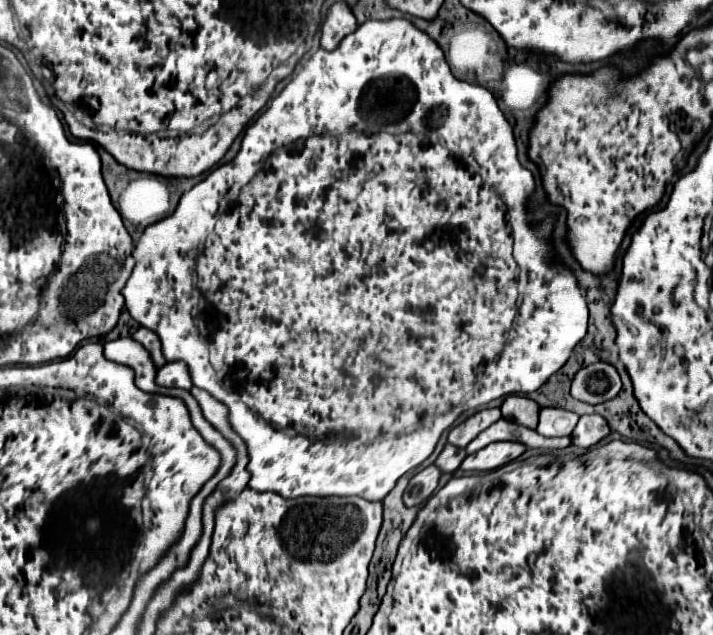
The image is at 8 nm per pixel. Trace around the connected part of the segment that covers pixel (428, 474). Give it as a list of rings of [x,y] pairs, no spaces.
[[[428,466],[424,470],[420,470],[418,474],[412,476],[406,492],[404,492],[404,504],[406,506],[420,506],[422,502],[428,500],[428,496],[436,490],[438,486],[438,476],[442,472],[436,466]]]

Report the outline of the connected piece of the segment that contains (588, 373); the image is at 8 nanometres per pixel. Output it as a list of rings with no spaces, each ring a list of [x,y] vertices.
[[[596,362],[580,368],[572,380],[570,396],[588,404],[612,400],[622,388],[616,368],[608,362]]]

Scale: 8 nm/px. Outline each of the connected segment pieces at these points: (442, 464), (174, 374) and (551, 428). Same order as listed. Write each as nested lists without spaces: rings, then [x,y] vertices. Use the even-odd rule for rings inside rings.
[[[446,444],[434,464],[436,464],[442,472],[454,472],[454,470],[462,464],[464,458],[466,458],[466,452],[464,452],[462,448],[456,448],[456,446],[452,446],[452,444]]]
[[[168,362],[168,364],[164,364],[156,374],[156,384],[166,386],[166,388],[190,390],[192,380],[190,380],[188,366],[184,362]]]
[[[542,408],[540,410],[540,422],[536,432],[552,438],[552,436],[570,436],[576,428],[578,414],[562,410],[562,408]]]

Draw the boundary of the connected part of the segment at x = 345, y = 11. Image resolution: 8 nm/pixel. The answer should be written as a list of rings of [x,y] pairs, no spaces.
[[[334,2],[324,18],[324,24],[320,28],[320,44],[324,50],[334,50],[344,36],[354,32],[356,18],[346,2]]]

